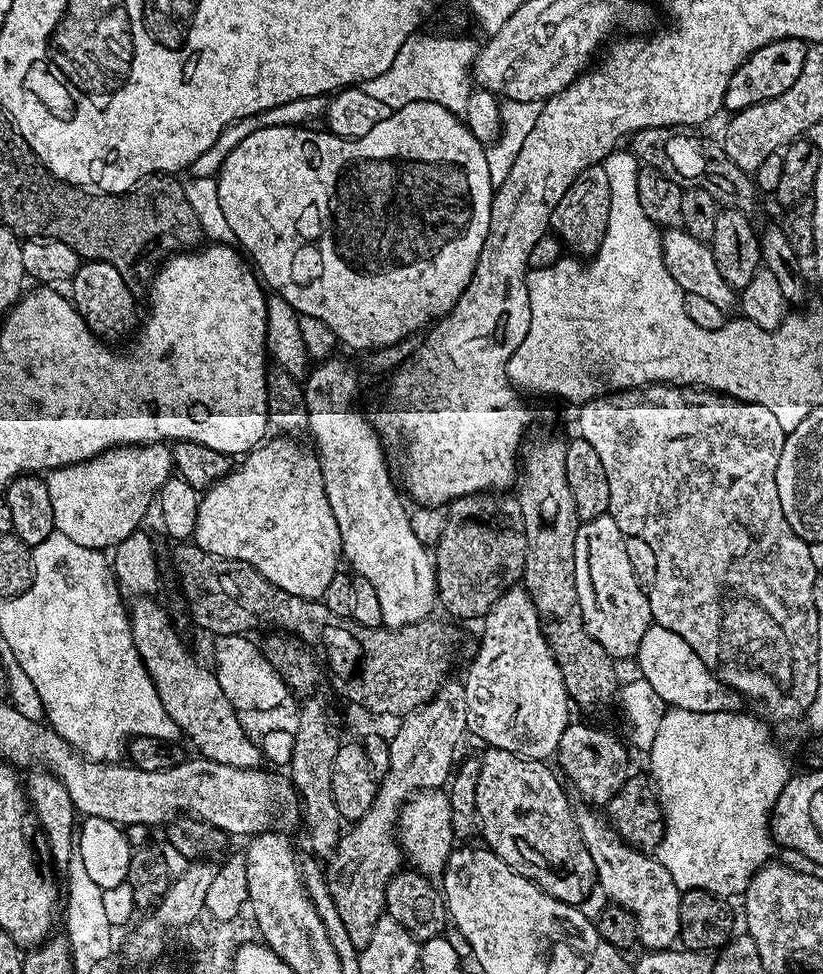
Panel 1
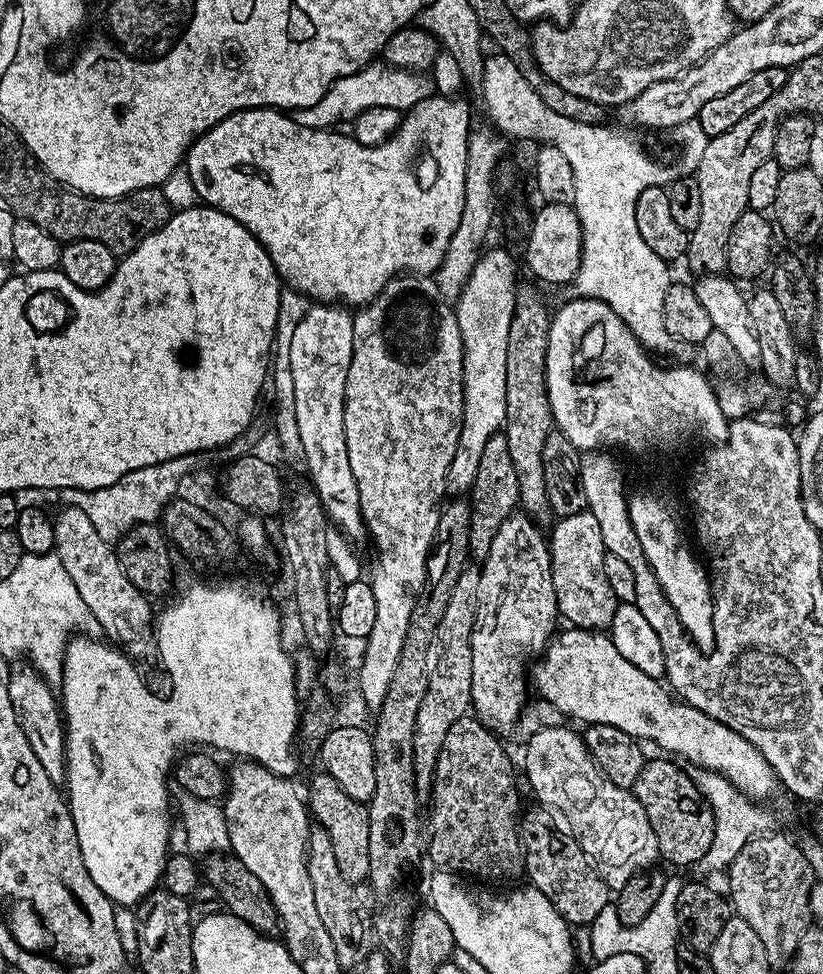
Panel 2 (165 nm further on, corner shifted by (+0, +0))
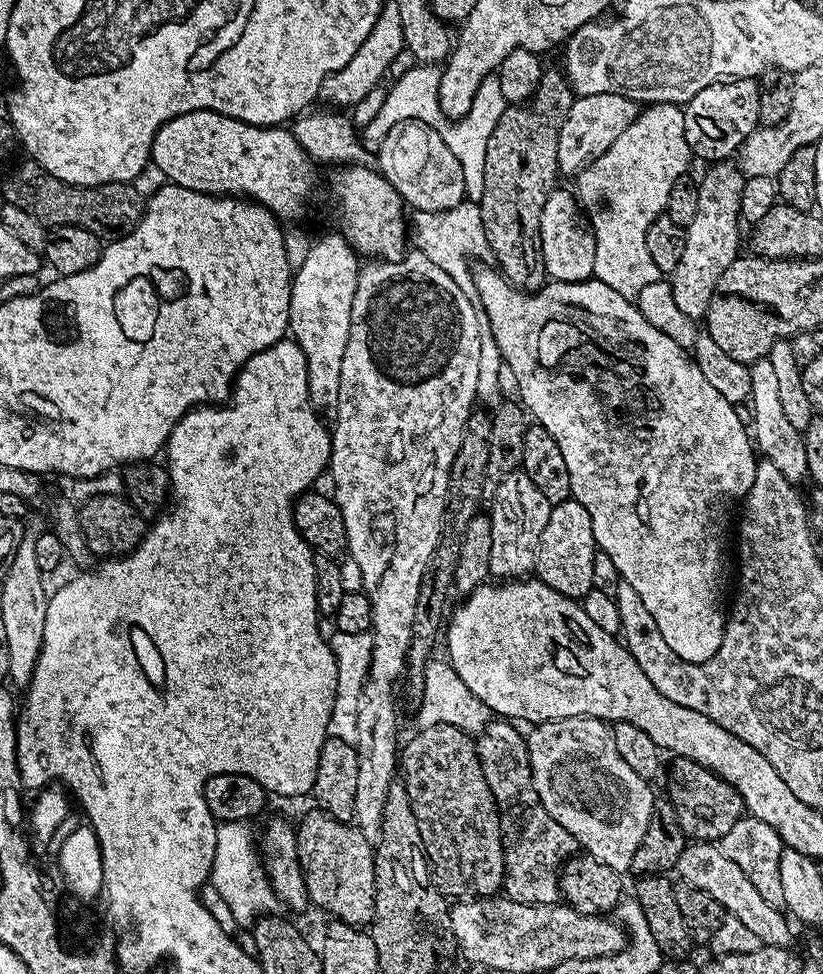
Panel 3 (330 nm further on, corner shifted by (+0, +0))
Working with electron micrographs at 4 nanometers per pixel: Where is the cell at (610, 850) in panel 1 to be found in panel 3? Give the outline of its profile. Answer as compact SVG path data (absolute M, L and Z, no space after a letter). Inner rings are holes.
M575 716L561 720L546 720L535 725L531 733L527 733L528 757L530 770L534 778L534 790L538 790L538 798L542 806L575 838L577 845L587 855L593 856L599 864L610 866L615 872L624 874L632 867L634 850L638 850L638 842L642 842L642 834L646 834L646 826L650 826L652 817L652 784L643 780L630 766L618 749L614 747L612 729L605 721L593 716Z

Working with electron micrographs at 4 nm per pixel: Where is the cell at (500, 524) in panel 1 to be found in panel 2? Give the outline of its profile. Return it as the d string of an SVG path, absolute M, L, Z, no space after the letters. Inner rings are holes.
M503 431L496 432L482 449L482 458L478 465L478 474L474 478L474 486L470 493L472 521L470 522L471 555L477 558L487 556L490 542L494 542L494 534L498 534L498 526L506 522L508 516L517 511L520 503L518 490L518 474L514 474L514 461L510 458L510 442Z

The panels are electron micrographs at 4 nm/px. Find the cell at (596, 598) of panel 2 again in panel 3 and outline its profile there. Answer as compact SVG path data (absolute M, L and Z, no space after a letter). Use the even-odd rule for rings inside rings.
M571 498L561 504L553 504L546 530L542 530L540 535L535 575L543 584L550 586L550 590L558 590L558 594L571 600L583 601L587 592L593 588L593 567L597 551L594 526L590 522L590 514L586 514L586 506Z

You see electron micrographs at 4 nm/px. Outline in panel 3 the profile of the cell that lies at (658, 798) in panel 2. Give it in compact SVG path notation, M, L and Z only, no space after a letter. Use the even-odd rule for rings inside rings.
M681 756L675 757L671 762L673 764L669 768L667 765L666 768L666 776L668 772L668 792L666 792L666 796L667 799L671 800L676 811L680 829L689 841L718 842L730 830L730 826L734 826L734 822L738 822L746 815L744 799L740 797L738 790L734 790L734 786L730 786L724 780L721 780L715 772L712 772L706 766Z

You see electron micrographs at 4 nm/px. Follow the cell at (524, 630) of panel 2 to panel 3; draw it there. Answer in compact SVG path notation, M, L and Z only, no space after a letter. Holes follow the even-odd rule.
M517 470L504 477L495 485L496 493L492 496L492 533L494 542L490 549L489 577L524 578L535 569L536 551L540 545L542 530L552 513L552 504L530 482L523 470Z

